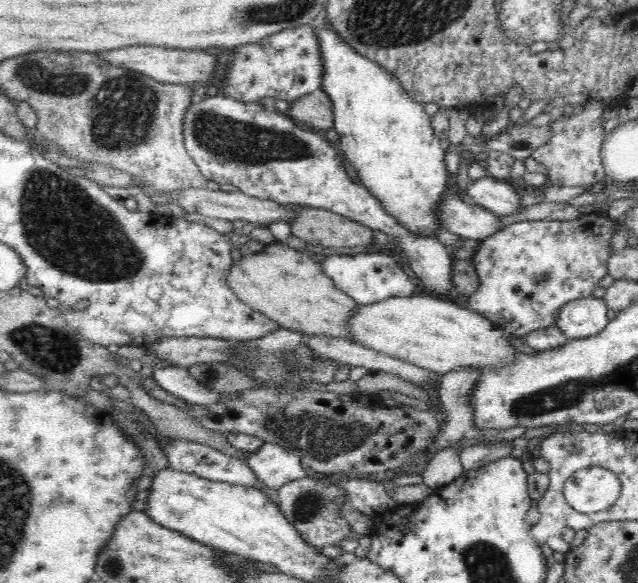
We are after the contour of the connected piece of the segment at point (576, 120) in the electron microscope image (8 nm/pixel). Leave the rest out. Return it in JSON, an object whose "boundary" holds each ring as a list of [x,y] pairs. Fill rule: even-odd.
{"boundary":[[[588,100],[583,108],[571,115],[563,115],[559,120],[551,122],[551,140],[537,148],[532,157],[546,166],[548,173],[547,185],[561,187],[591,186],[601,182],[606,172],[602,163],[601,149],[606,132],[603,128],[601,115],[607,104],[599,100]]]}

